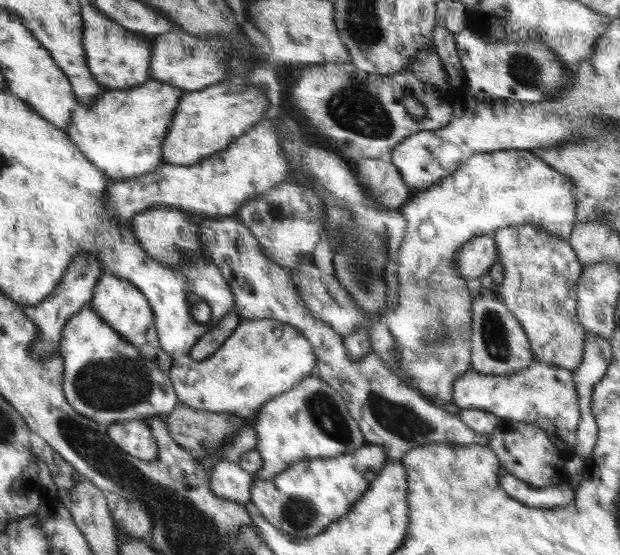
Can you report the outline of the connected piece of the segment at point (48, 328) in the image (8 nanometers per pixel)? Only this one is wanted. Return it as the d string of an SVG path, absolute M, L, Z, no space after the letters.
M78 255L73 258L73 261L68 265L64 277L60 280L60 284L46 297L42 304L38 305L22 305L18 304L30 320L38 326L40 335L30 343L28 348L29 356L35 361L47 359L51 353L59 350L60 340L62 340L62 330L66 322L77 314L84 306L89 305L94 298L94 291L98 280L102 275L102 266L99 259L92 255Z

